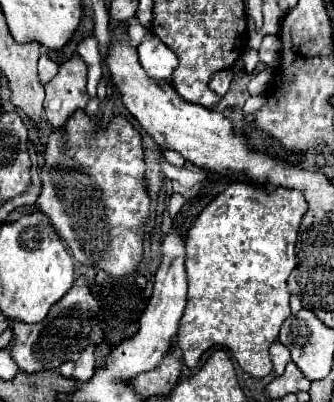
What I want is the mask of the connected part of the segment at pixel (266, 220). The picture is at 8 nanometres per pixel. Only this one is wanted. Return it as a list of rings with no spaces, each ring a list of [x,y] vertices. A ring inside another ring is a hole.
[[[235,182],[199,214],[185,240],[189,294],[177,334],[177,346],[183,350],[183,360],[189,368],[193,368],[209,348],[227,346],[239,366],[253,378],[263,378],[273,370],[269,346],[277,340],[281,324],[291,316],[287,278],[297,266],[295,245],[305,212],[307,202],[301,190],[283,186],[269,190],[251,182]]]

